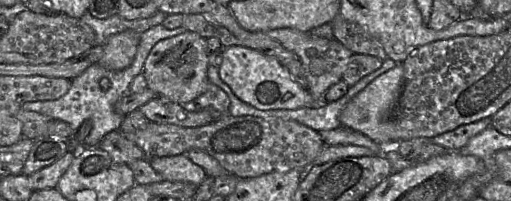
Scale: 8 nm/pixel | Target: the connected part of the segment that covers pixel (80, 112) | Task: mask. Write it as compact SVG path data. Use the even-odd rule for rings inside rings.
M162 24L154 26L141 34L140 43L133 63L126 69L120 71L109 70L95 63L88 67L83 73L71 80L70 89L62 97L56 100L32 101L23 103L21 109L38 112L53 120L61 120L70 125L77 132L85 120L92 123L92 129L84 140L86 147L98 146L100 141L111 131L119 130L124 115L118 114L114 107L118 100L131 94L130 83L135 76L142 73L144 62L153 46L160 40L170 38L186 32L183 26L169 30ZM102 78L109 80L109 88L102 90L99 82Z

